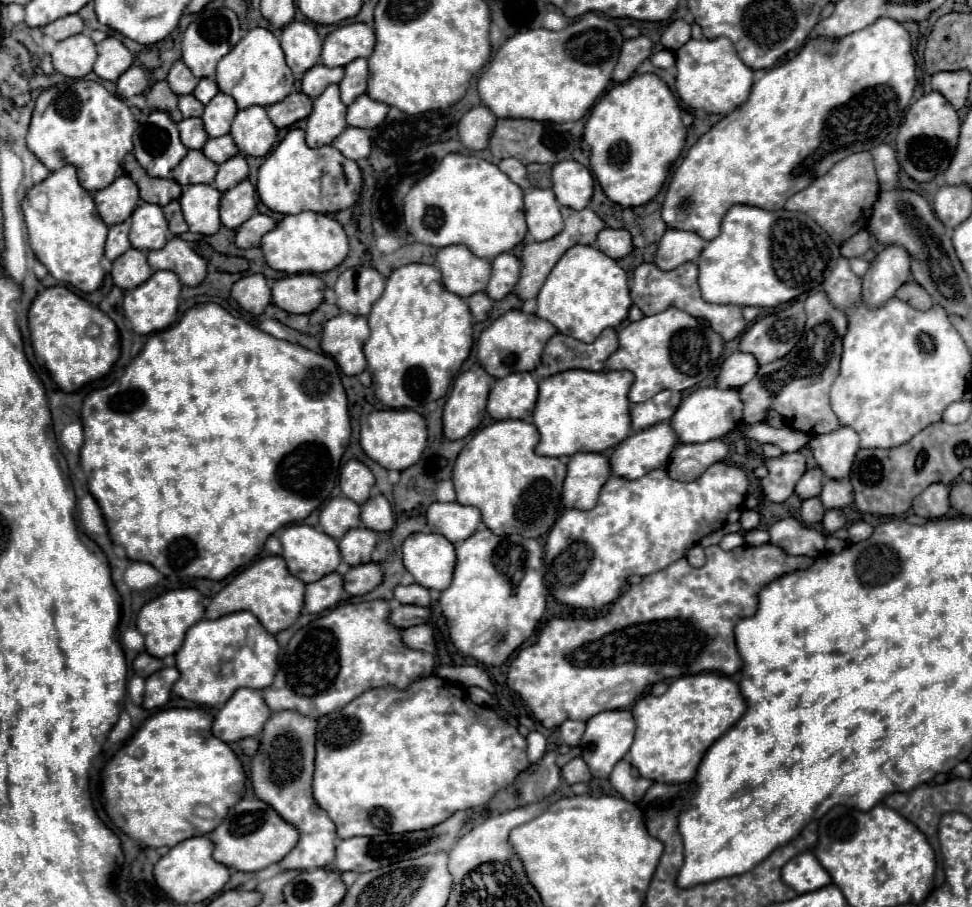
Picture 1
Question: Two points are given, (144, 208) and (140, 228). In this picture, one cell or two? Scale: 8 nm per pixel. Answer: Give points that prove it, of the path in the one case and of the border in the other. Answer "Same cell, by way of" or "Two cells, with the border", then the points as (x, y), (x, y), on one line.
Same cell, by way of (139, 221)

